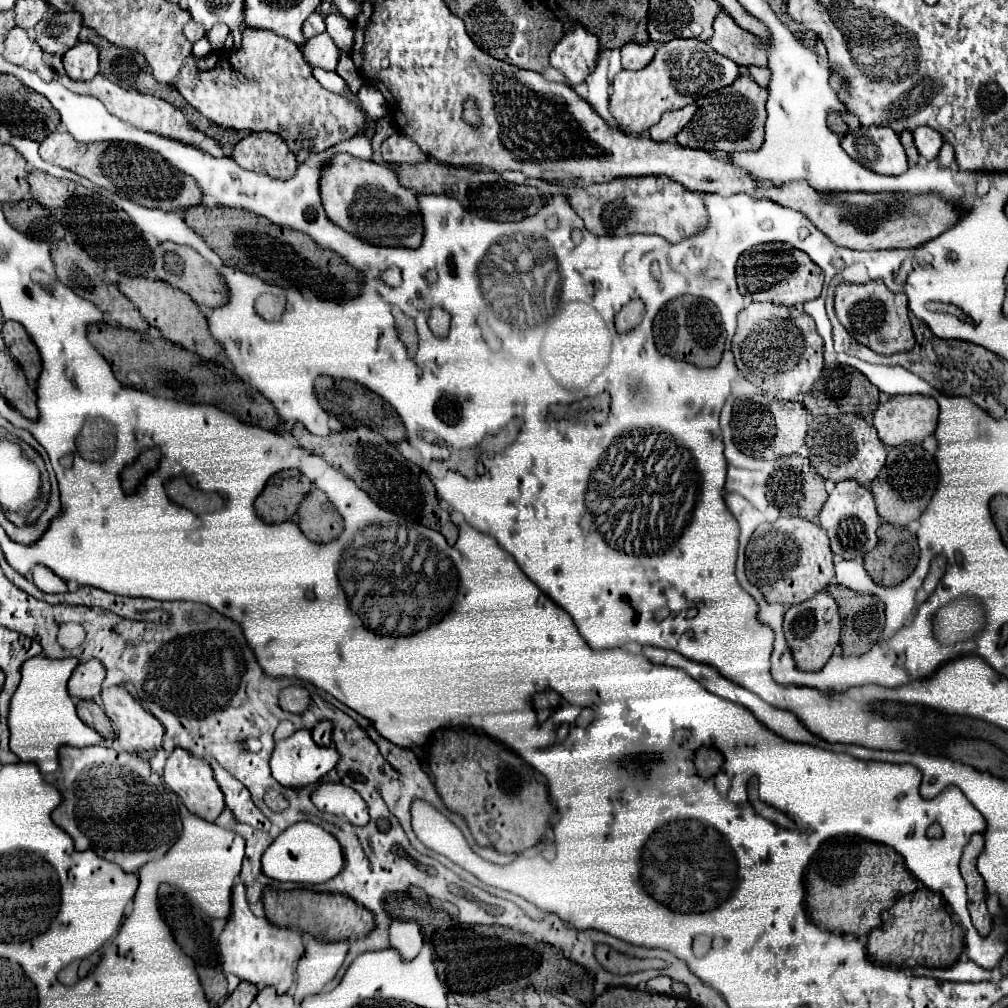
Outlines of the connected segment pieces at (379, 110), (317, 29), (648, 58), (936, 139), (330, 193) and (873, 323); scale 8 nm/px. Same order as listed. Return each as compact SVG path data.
M364 84L364 86L362 86L362 90L358 92L358 98L360 98L362 108L364 108L364 112L368 114L368 118L378 120L378 118L384 118L384 116L388 114L386 100L384 100L382 92L380 92L380 90L376 90L374 86Z
M319 12L312 13L304 22L304 36L318 36L326 30L324 16Z
M626 44L622 48L622 68L626 70L642 70L644 66L648 66L652 62L656 54L656 46L654 44Z
M920 126L914 130L914 144L920 152L922 158L926 160L934 160L942 148L942 134L934 128L928 128L928 126Z
M336 154L332 164L322 172L320 194L328 218L368 244L418 248L422 242L424 224L418 208L418 194L412 188L402 186L388 166L360 160L350 154Z
M882 280L868 284L838 284L834 296L836 318L864 346L878 354L908 352L914 348L912 326L908 320L908 300L904 294L890 292Z

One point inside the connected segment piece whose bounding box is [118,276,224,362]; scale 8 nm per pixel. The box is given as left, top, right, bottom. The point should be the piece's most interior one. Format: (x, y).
(173, 312)

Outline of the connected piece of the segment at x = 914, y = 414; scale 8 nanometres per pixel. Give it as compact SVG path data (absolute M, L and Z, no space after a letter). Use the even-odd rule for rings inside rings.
M894 396L878 404L874 412L874 428L884 446L900 446L904 442L922 442L934 434L938 424L938 404L930 396Z

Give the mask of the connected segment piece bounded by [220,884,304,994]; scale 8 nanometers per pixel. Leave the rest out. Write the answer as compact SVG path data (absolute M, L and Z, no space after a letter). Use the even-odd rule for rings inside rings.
M238 884L232 894L232 914L220 934L220 954L224 972L236 974L242 982L250 982L256 988L274 986L276 992L286 994L296 980L296 962L304 956L304 940L298 930L276 928L266 918L254 916L246 902L246 888Z

